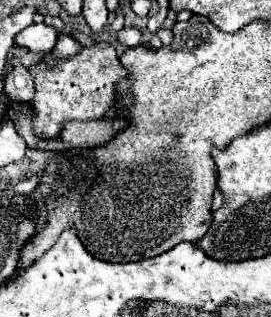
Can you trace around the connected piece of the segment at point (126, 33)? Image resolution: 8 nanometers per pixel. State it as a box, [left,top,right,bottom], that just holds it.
[117,28,141,46]

